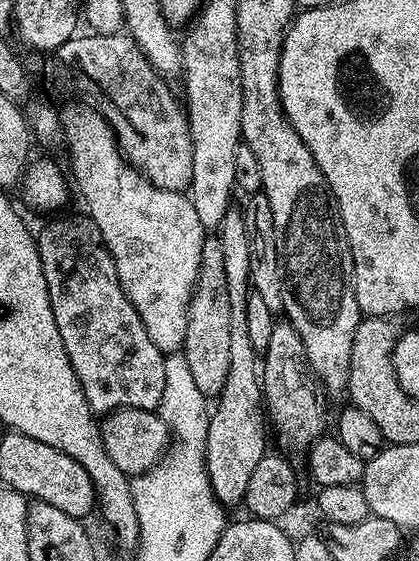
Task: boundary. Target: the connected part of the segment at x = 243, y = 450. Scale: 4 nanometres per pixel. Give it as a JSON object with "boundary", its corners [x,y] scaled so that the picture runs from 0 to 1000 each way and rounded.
{"boundary":[[[549,371],[542,385],[532,385],[532,392],[513,421],[532,442],[532,480],[537,480],[542,492],[542,528],[551,540],[551,656],[542,663],[542,677],[532,684],[525,702],[516,704],[513,717],[518,717],[518,725],[511,722],[499,740],[499,761],[494,763],[494,777],[489,779],[489,831],[496,834],[496,852],[501,863],[506,863],[511,886],[527,893],[530,900],[551,902],[551,898],[561,897],[568,900],[582,889],[589,859],[599,852],[599,843],[606,841],[611,829],[618,827],[618,820],[637,806],[637,795],[632,795],[632,759],[637,766],[637,745],[628,736],[628,704],[623,699],[623,676],[618,672],[618,626],[599,620],[599,606],[589,592],[589,535],[599,522],[599,512],[594,508],[594,494],[599,492],[599,442],[589,435],[589,399],[585,398],[582,380],[573,373]]]}

